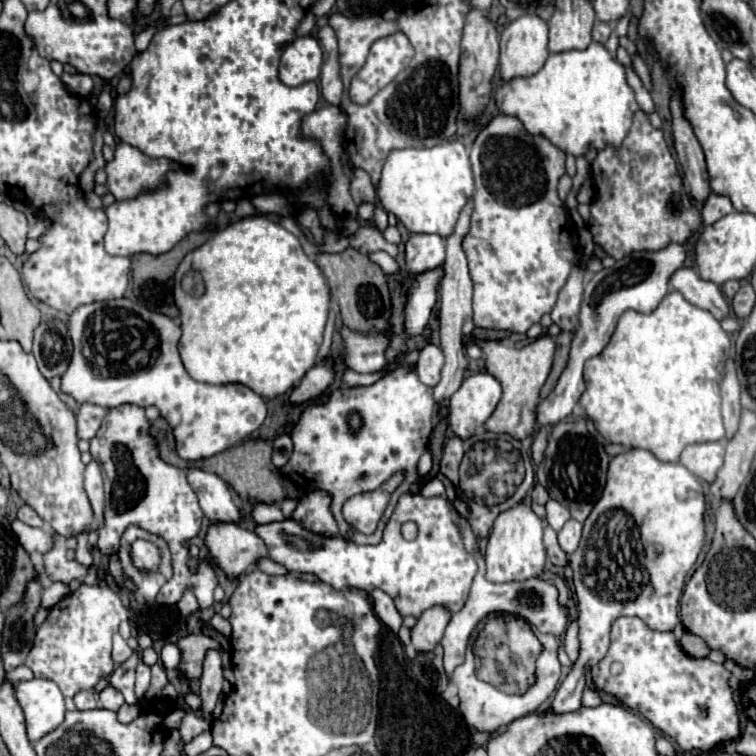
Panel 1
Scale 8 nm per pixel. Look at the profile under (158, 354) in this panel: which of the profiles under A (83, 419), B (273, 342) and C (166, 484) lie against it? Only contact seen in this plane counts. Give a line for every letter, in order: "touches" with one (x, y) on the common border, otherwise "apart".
A: touches (94, 403)
B: touches (219, 384)
C: touches (127, 403)

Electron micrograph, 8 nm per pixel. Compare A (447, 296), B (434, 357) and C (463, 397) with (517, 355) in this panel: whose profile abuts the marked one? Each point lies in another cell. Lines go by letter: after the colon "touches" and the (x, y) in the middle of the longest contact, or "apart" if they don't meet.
A: touches (464, 337)
B: apart
C: touches (499, 398)

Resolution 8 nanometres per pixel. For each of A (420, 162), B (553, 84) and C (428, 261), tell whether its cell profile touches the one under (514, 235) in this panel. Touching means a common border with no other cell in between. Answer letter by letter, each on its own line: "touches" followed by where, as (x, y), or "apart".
A: touches (472, 172)
B: touches (533, 134)
C: apart

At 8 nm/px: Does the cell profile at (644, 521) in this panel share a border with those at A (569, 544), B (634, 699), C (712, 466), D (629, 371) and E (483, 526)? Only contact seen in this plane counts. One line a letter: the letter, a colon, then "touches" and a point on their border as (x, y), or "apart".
A: touches (579, 540)
B: touches (610, 631)
C: touches (693, 474)
D: touches (644, 448)
E: apart

